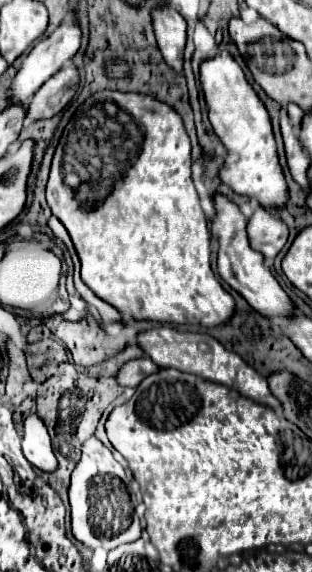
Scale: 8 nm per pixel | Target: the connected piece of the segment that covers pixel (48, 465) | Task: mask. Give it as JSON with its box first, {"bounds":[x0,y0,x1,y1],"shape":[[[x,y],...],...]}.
{"bounds":[23,415,57,471],"shape":[[[29,415],[25,419],[23,455],[33,467],[37,467],[41,471],[55,471],[57,469],[57,457],[51,447],[51,437],[47,433],[45,423],[37,415]]]}

